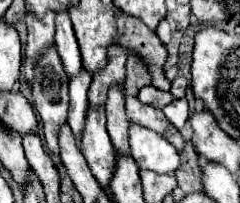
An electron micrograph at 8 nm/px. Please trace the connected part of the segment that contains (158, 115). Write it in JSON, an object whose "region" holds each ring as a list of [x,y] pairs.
{"region":[[[127,96],[127,116],[129,116],[131,122],[137,122],[137,124],[141,124],[145,128],[153,128],[159,134],[163,134],[179,152],[183,150],[185,140],[179,134],[179,130],[171,122],[167,122],[163,110],[153,108],[149,104],[143,104],[133,96]]]}

